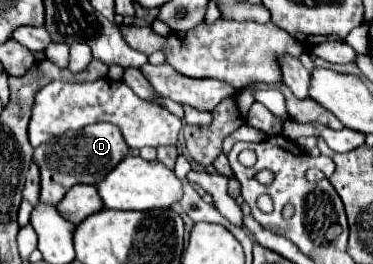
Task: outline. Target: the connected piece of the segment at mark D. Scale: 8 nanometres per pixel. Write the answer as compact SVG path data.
M92 124L80 132L64 134L64 136L58 136L58 138L52 138L52 140L40 144L38 148L34 148L34 162L40 168L40 202L56 206L74 184L98 184L100 180L106 178L104 174L114 170L114 166L126 154L128 154L128 146L126 146L120 130L114 124Z

